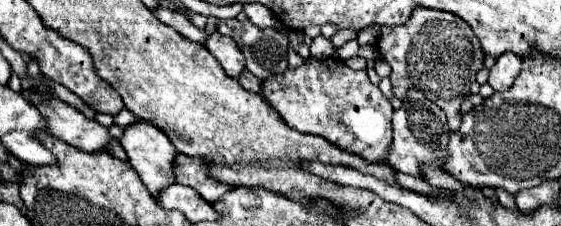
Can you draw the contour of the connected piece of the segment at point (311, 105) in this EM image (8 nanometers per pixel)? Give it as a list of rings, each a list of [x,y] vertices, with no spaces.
[[[339,57],[309,59],[297,69],[287,69],[285,75],[263,81],[263,97],[279,111],[289,127],[301,133],[321,135],[371,163],[385,161],[389,155],[393,139],[391,101],[369,81],[365,69],[353,71]]]

